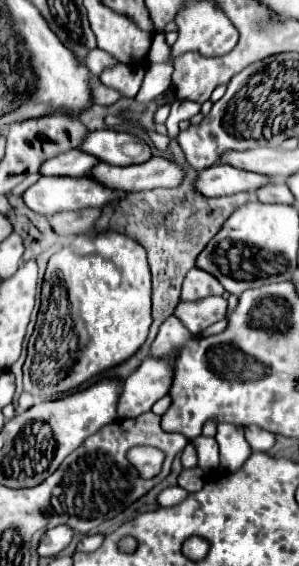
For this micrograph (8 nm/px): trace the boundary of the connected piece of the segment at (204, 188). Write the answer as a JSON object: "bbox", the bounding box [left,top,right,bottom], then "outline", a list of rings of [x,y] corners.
{"bbox":[195,165,269,197],"outline":[[[213,165],[203,171],[199,171],[195,179],[195,191],[205,197],[223,197],[223,195],[235,195],[239,191],[255,191],[261,185],[269,183],[265,175],[241,171],[231,165]]]}

